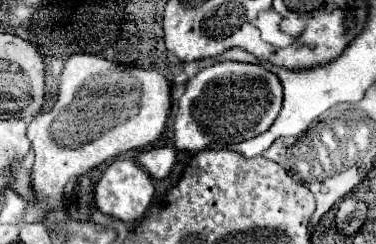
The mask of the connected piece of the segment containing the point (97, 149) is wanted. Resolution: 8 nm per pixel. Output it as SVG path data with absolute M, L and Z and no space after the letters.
M37 48L43 60L47 62L45 72L45 86L47 86L47 98L53 98L51 104L45 104L41 112L33 118L33 122L27 128L27 138L35 152L33 172L31 172L31 190L35 194L35 204L25 206L25 224L41 222L43 216L51 210L55 210L63 196L65 196L65 184L69 180L79 178L81 174L93 170L97 164L103 164L123 152L129 150L141 150L153 140L159 138L163 132L163 126L167 122L167 114L171 108L171 82L167 80L163 68L135 68L125 64L115 64L111 60L105 60L95 54L85 52L73 52L69 48Z

